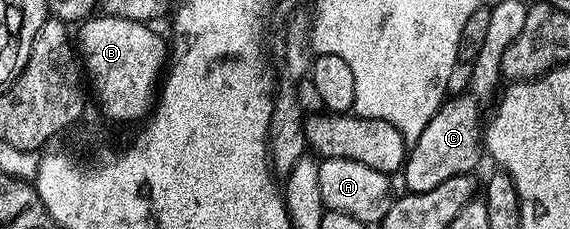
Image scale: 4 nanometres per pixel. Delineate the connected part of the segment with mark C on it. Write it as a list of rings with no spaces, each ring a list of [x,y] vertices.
[[[459,96],[456,100],[448,99],[437,110],[437,114],[425,126],[425,134],[421,134],[419,140],[414,141],[413,149],[405,163],[405,173],[407,172],[407,188],[413,192],[424,192],[433,190],[433,186],[441,186],[445,178],[454,176],[466,176],[474,173],[475,167],[479,164],[479,159],[485,156],[485,128],[479,125],[479,100],[475,96]]]

